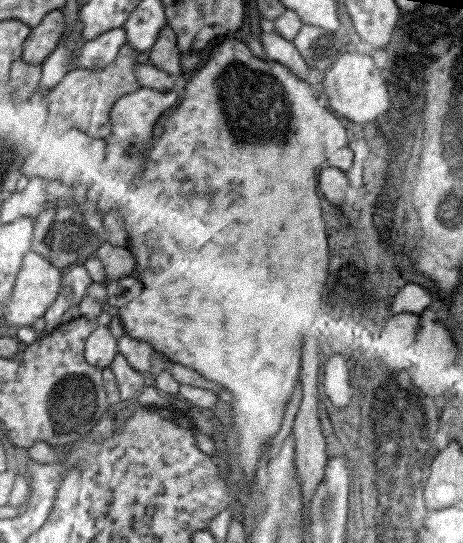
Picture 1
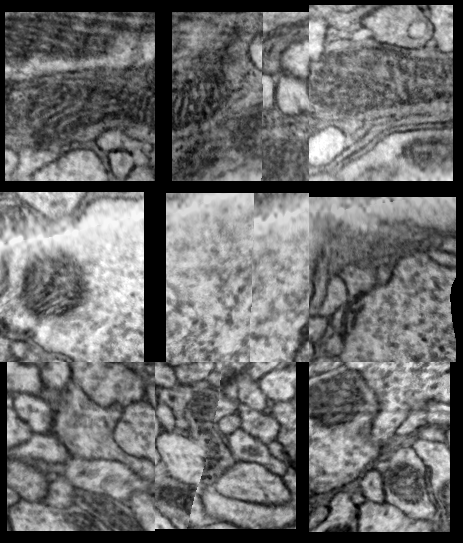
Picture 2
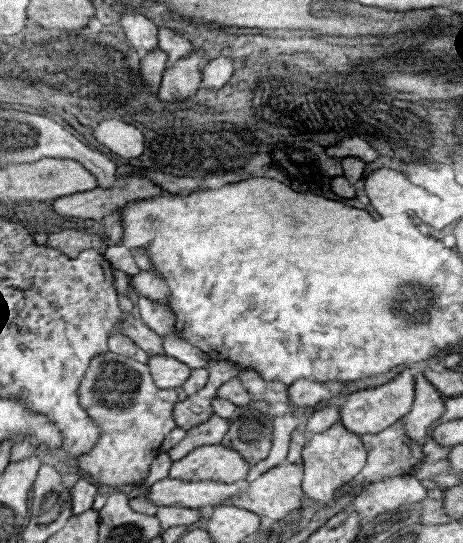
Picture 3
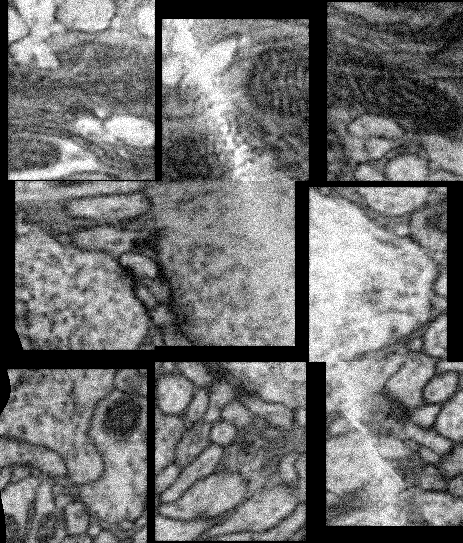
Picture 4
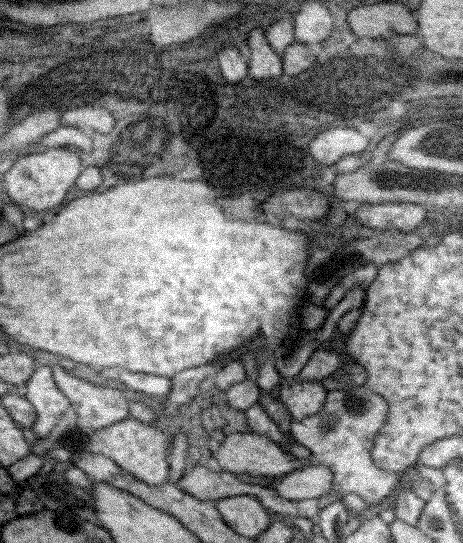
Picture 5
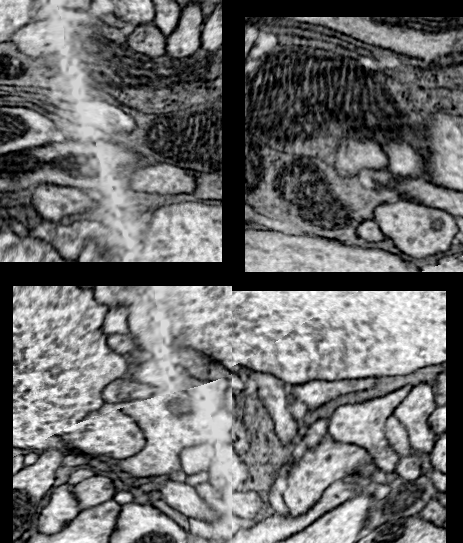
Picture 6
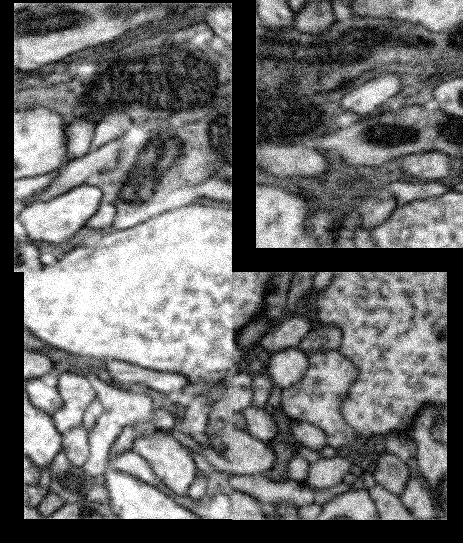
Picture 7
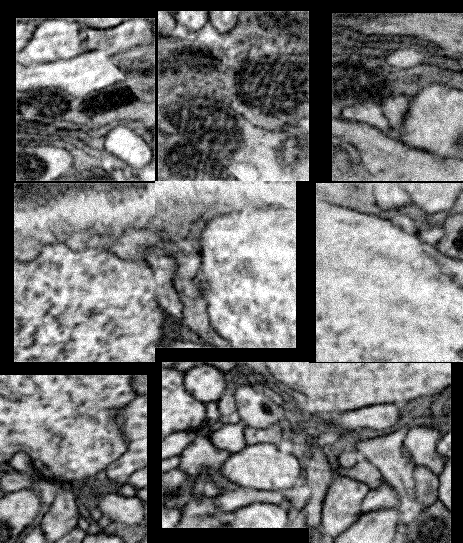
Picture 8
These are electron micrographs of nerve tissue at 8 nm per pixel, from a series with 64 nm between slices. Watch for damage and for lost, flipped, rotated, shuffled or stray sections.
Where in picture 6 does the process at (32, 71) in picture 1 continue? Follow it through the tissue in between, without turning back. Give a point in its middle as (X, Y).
(435, 512)

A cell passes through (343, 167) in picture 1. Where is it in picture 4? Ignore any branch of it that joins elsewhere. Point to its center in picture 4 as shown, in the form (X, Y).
(377, 147)

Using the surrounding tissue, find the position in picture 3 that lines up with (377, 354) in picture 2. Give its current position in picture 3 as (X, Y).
(82, 306)

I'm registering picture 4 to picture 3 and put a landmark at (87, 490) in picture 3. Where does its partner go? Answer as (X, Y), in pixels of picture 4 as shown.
(82, 514)

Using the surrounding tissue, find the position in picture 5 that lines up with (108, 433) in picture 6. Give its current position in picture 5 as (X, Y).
(398, 443)

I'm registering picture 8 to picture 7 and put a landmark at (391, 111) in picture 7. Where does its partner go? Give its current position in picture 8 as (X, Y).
(111, 175)

